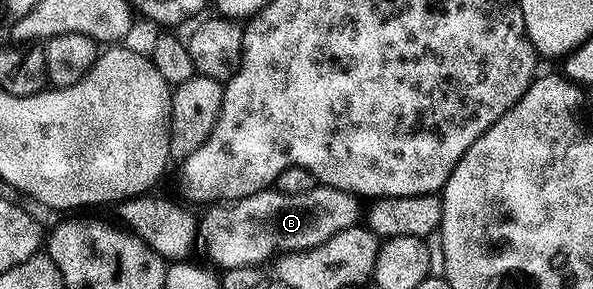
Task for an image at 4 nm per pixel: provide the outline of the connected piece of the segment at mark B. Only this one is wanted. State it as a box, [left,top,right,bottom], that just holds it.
[198,184,362,270]

